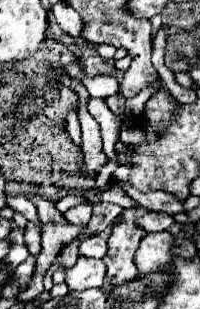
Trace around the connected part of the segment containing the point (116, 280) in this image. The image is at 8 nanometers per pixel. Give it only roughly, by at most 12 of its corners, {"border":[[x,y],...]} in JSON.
{"border":[[143,207],[125,209],[113,227],[105,291],[133,281],[133,255],[145,235],[135,223]]}

